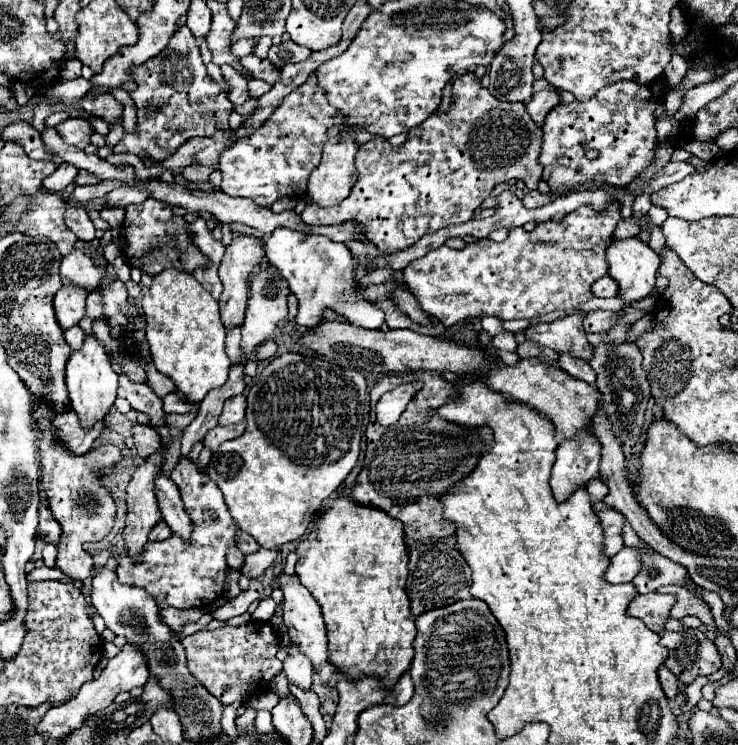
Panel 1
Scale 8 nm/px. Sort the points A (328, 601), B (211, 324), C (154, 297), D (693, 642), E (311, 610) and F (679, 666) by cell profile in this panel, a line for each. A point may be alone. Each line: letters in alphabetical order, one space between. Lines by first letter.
A
B C
D F
E

